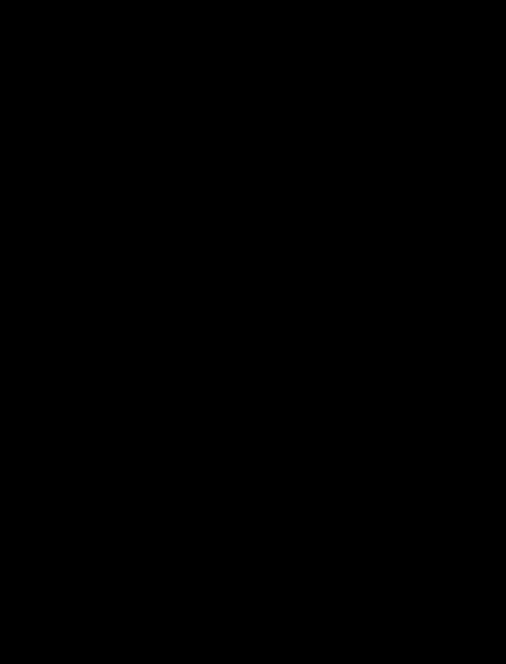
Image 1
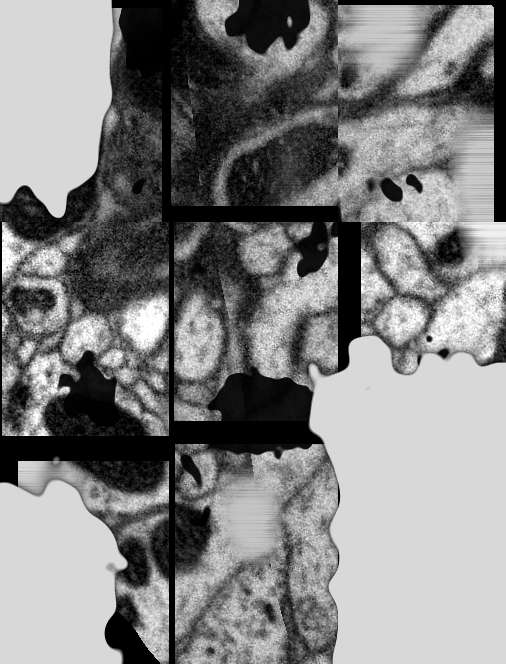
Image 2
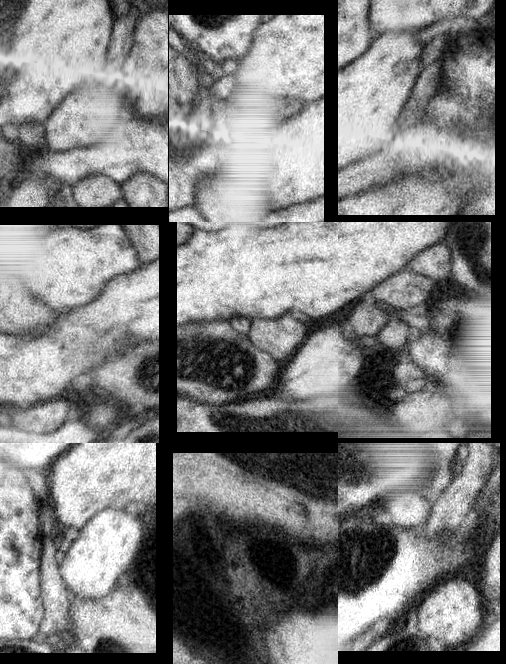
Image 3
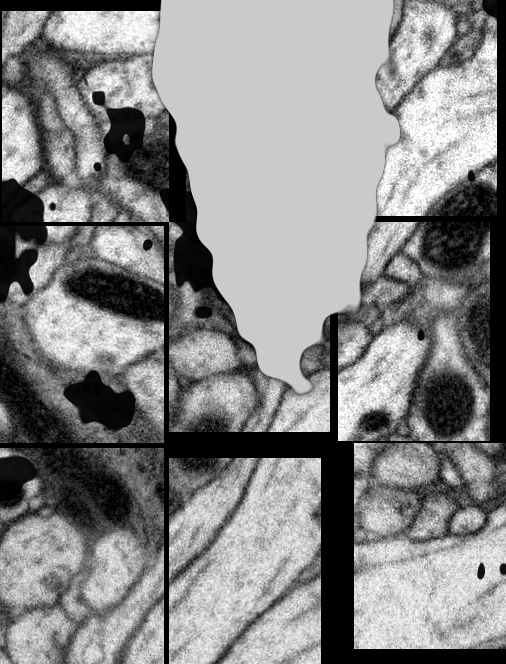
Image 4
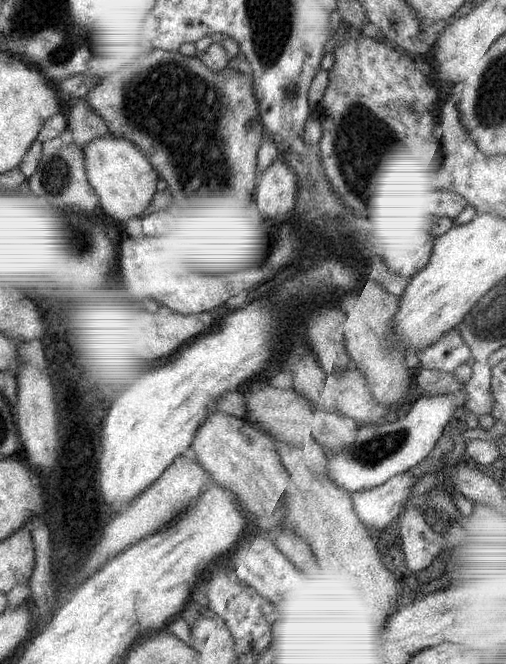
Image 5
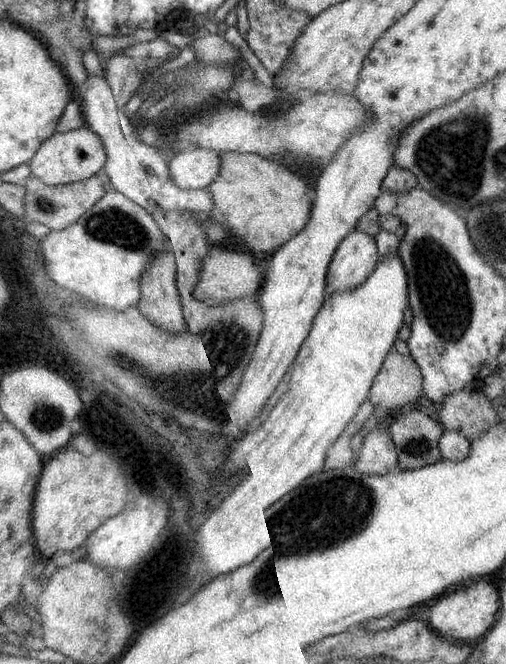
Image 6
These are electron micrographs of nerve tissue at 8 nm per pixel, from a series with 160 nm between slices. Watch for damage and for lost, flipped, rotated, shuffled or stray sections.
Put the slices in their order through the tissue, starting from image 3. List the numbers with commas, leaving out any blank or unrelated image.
3, 2, 6, 4, 5

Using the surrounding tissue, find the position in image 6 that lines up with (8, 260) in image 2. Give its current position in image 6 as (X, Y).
(413, 495)

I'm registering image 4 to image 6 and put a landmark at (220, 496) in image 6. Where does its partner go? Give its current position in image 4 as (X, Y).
(174, 579)

